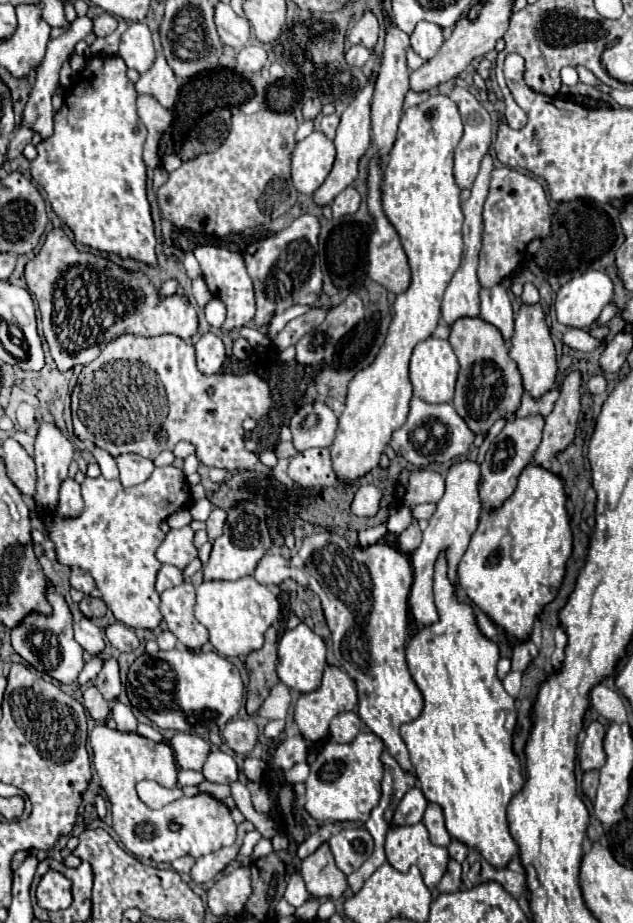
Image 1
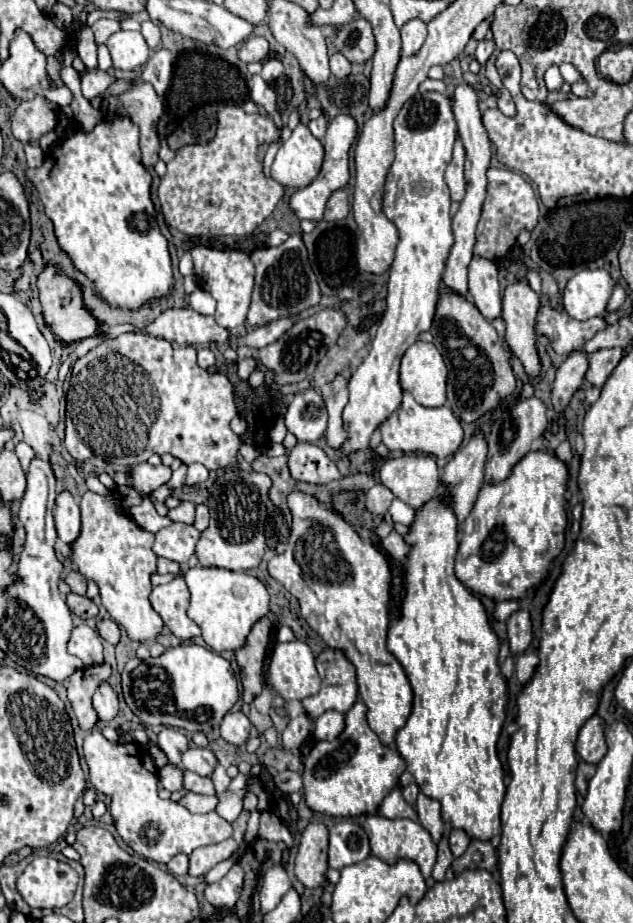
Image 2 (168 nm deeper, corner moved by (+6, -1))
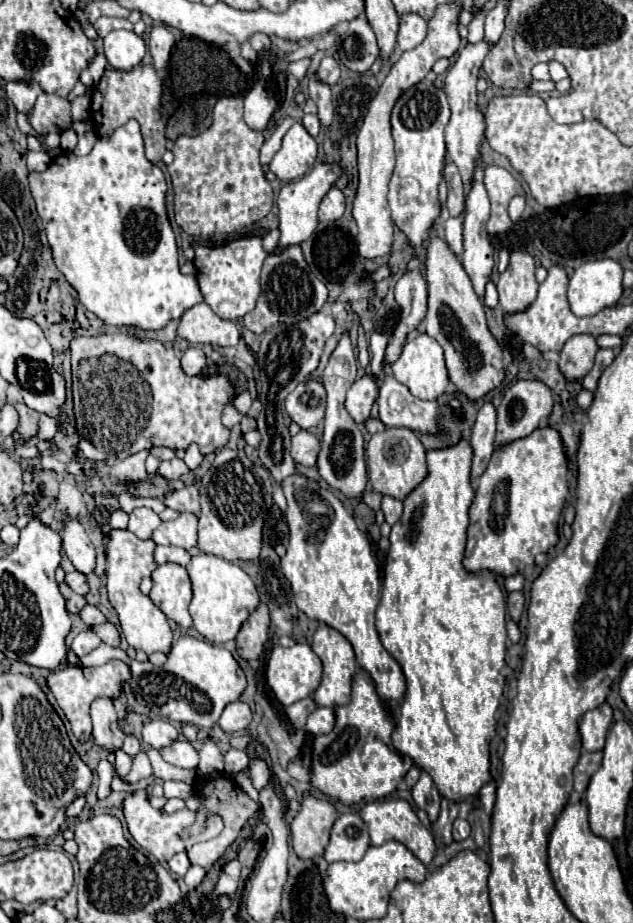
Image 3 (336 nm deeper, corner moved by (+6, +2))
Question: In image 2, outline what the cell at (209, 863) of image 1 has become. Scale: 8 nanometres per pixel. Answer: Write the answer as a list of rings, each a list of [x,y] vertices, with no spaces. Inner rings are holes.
[[[242,810],[238,820],[234,822],[234,834],[228,840],[220,844],[212,844],[212,846],[200,846],[190,854],[190,876],[198,876],[198,878],[204,876],[212,866],[216,866],[222,860],[228,860],[240,848],[244,840],[248,816],[250,812]]]

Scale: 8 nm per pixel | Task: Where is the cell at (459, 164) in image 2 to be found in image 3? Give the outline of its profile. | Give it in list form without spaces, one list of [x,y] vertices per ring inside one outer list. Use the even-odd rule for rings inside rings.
[[[450,161],[444,169],[444,179],[448,185],[448,199],[446,199],[446,207],[450,211],[450,217],[456,217],[462,213],[464,209],[464,193],[462,193],[462,179],[460,173],[456,171],[456,165]]]

